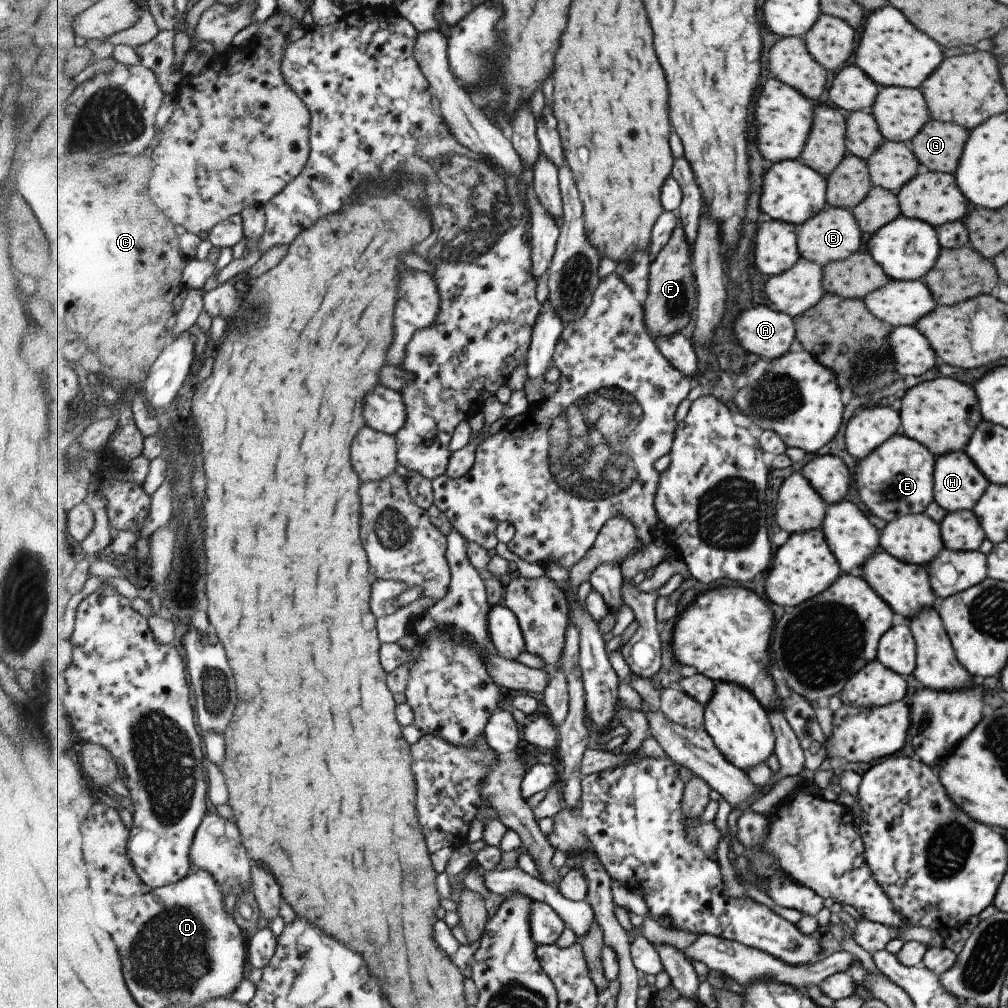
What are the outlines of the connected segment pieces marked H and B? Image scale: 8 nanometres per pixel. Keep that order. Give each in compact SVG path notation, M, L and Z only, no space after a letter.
M964 450L942 454L934 459L933 501L947 513L971 511L987 488L988 480L975 468Z
M824 206L822 211L799 226L798 245L802 257L822 267L827 262L843 260L851 256L861 246L861 232L855 221L854 215L848 209Z

